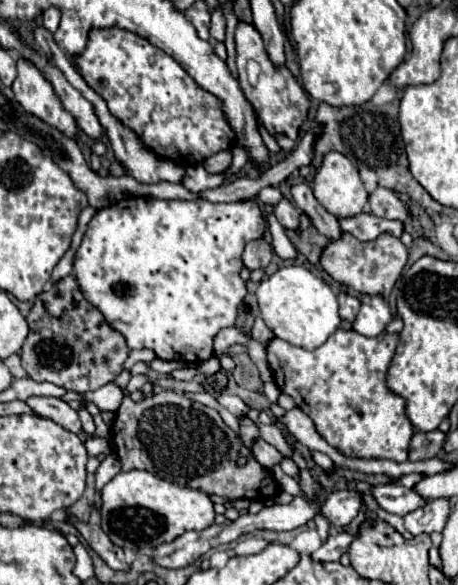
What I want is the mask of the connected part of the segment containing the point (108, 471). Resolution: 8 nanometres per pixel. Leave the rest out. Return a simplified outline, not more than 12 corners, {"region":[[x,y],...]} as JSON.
{"region":[[115,453],[107,455],[101,463],[97,477],[97,491],[107,485],[119,471]]}

